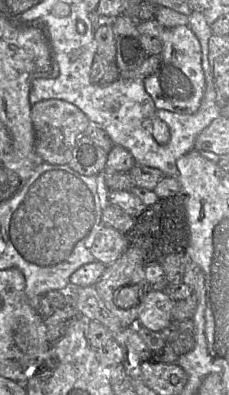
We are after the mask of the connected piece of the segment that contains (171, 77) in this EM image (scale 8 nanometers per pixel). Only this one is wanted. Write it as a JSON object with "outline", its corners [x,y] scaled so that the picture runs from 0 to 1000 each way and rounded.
{"outline":[[[821,63],[721,71],[707,86],[707,127],[694,139],[703,149],[694,172],[624,203],[638,233],[690,276],[786,289],[852,286],[873,271],[895,230],[869,101]]]}

